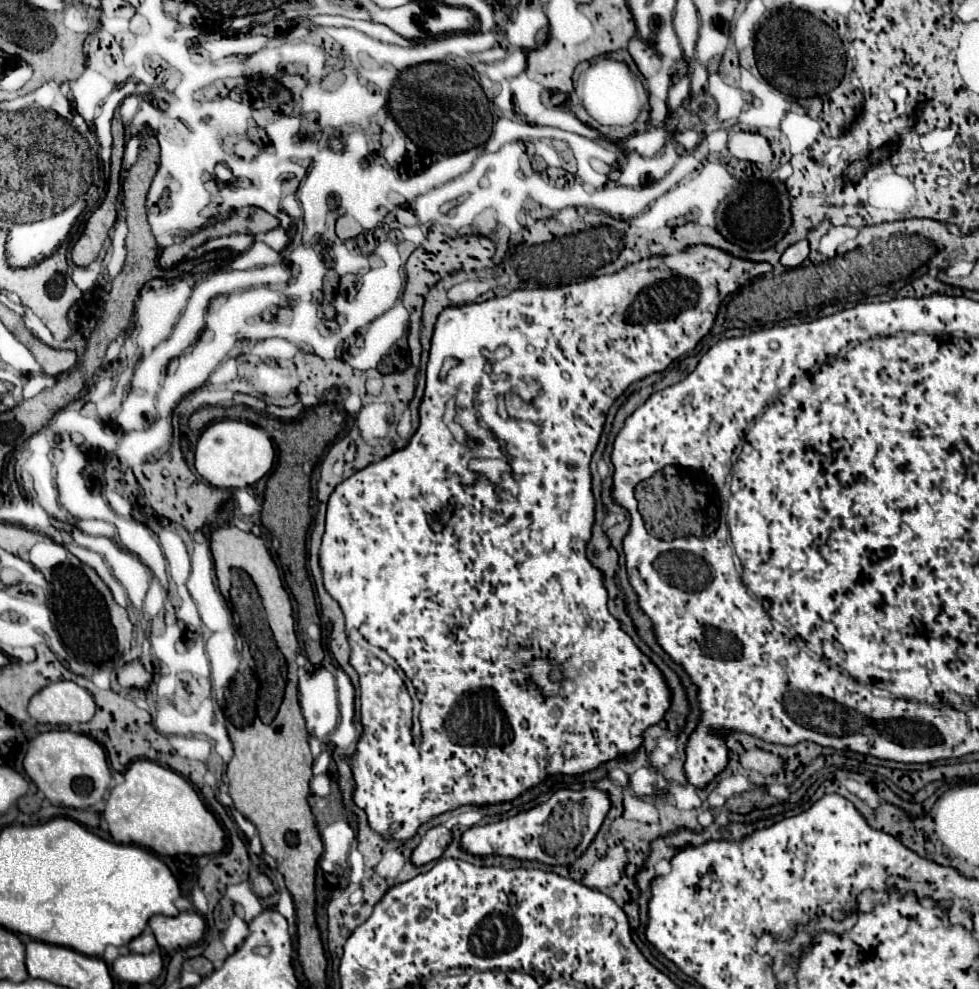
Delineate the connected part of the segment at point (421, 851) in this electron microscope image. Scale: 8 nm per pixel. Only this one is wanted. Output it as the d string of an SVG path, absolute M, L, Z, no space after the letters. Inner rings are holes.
M433 826L427 830L427 834L421 838L419 846L413 850L411 860L415 866L427 864L431 860L437 860L443 856L445 848L451 842L451 830L445 826Z

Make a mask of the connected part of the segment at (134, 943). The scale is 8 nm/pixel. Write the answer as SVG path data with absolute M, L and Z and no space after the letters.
M149 932L137 936L137 938L131 940L131 944L129 944L129 950L137 952L137 954L147 954L147 952L153 952L155 948L157 948L157 940L155 940L155 936L151 936Z

